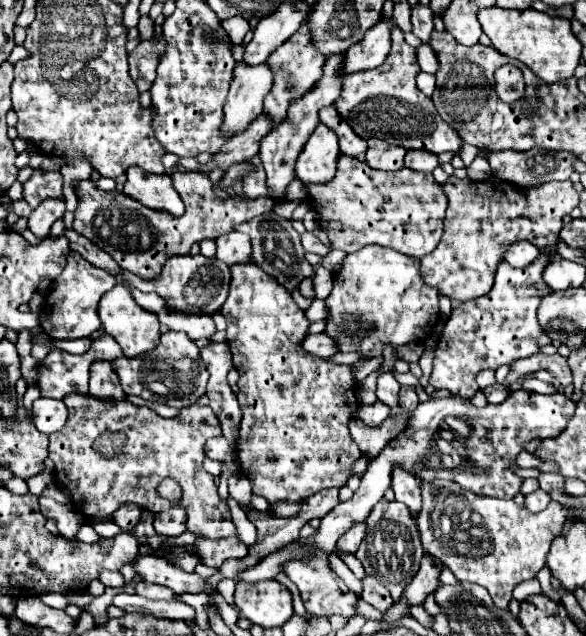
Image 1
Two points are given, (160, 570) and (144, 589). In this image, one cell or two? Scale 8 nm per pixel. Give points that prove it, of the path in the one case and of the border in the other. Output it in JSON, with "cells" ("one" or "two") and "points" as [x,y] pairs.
{"cells":"two","points":[[143,581],[154,583],[157,585],[164,585],[166,588],[169,588],[171,589],[171,591],[174,591],[178,596]]}

